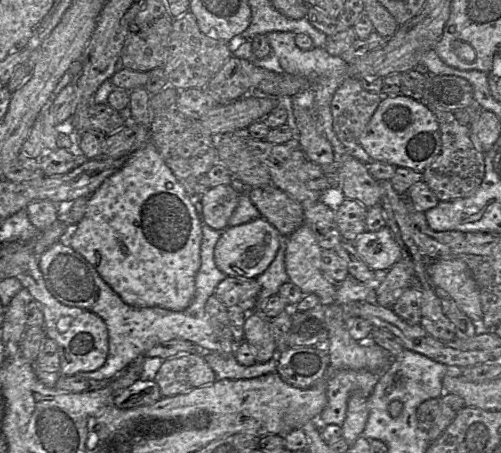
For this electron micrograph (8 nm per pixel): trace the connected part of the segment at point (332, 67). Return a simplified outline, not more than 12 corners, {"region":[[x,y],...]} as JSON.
{"region":[[293,32],[266,36],[282,70],[305,77],[318,131],[335,161],[347,156],[330,105],[349,65],[325,47],[301,50]]}

